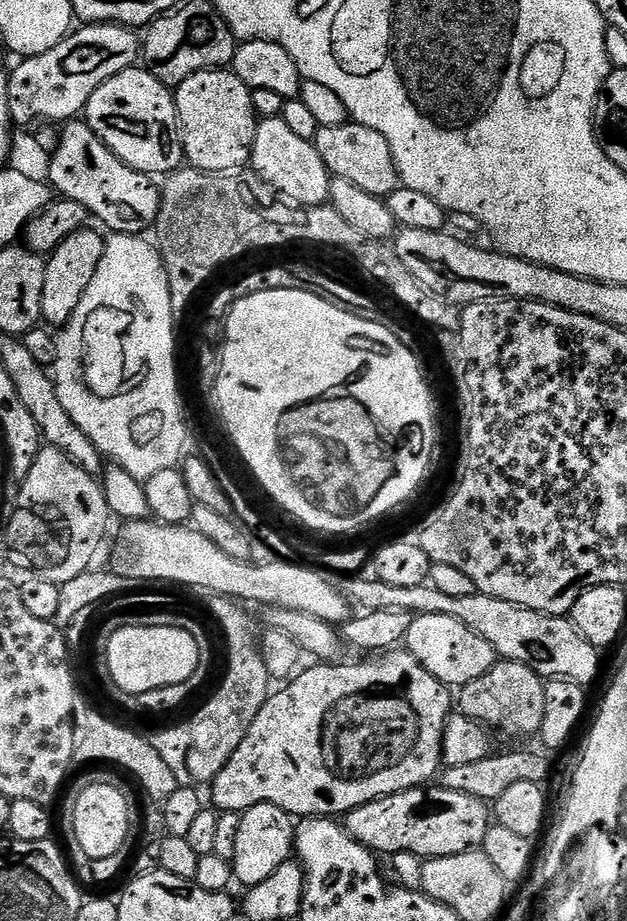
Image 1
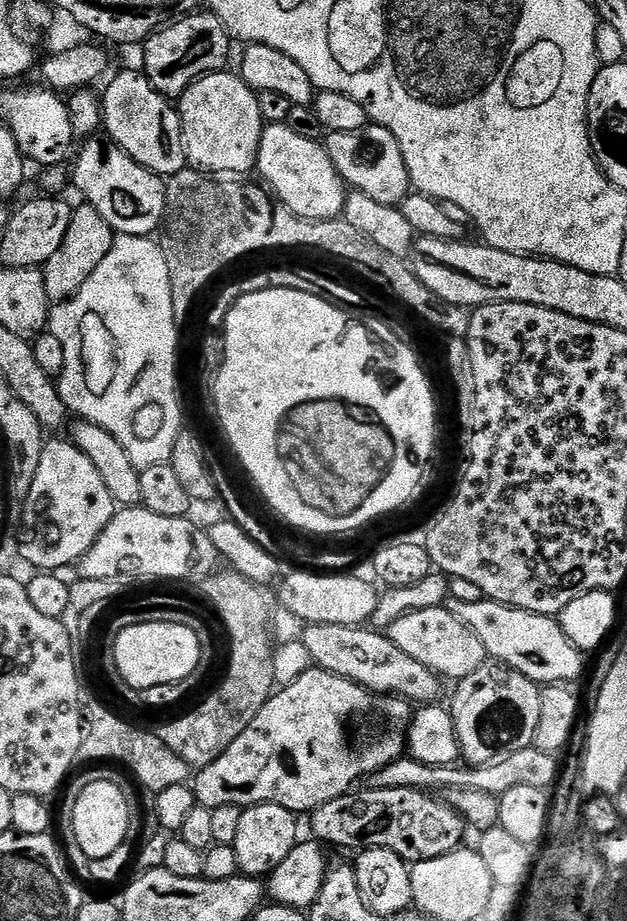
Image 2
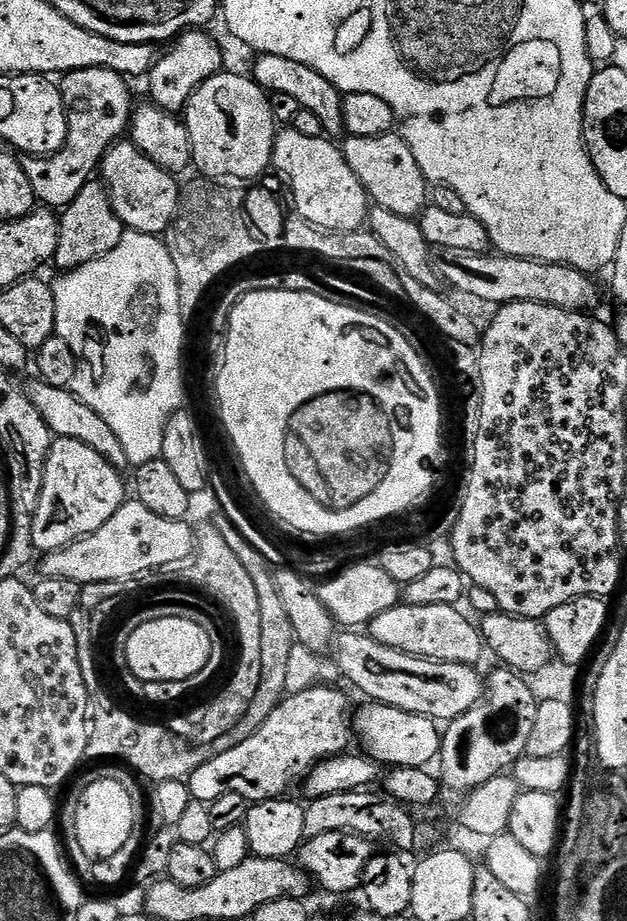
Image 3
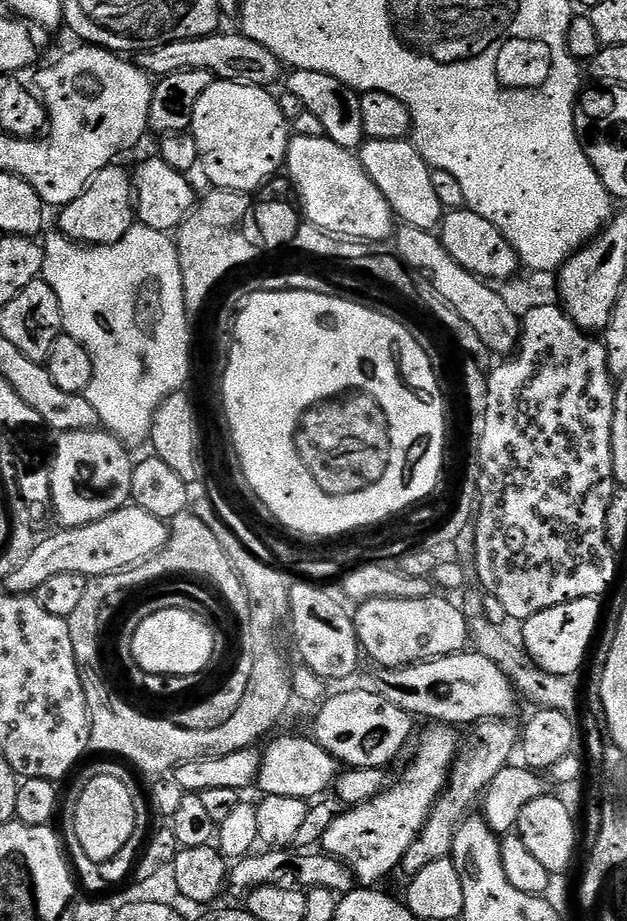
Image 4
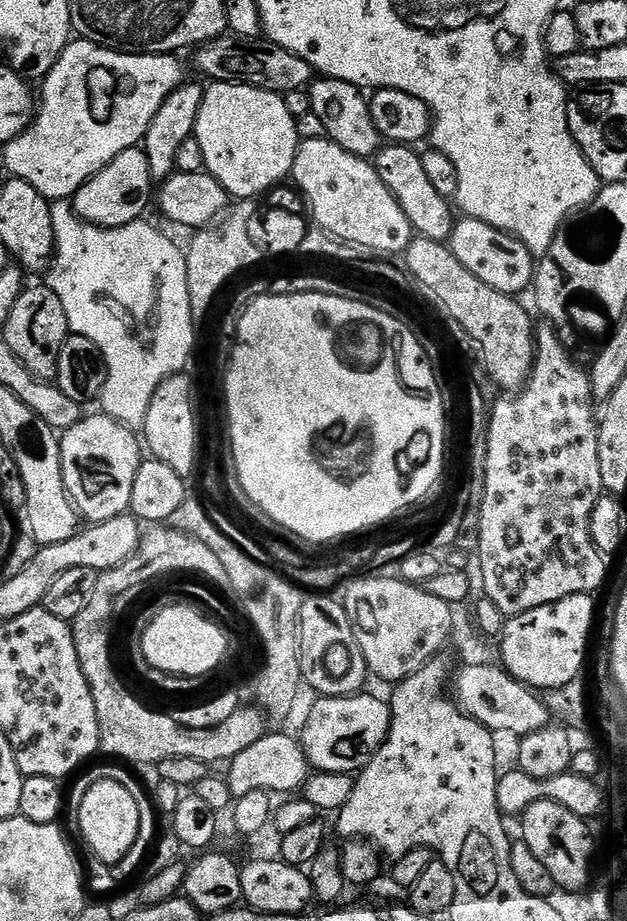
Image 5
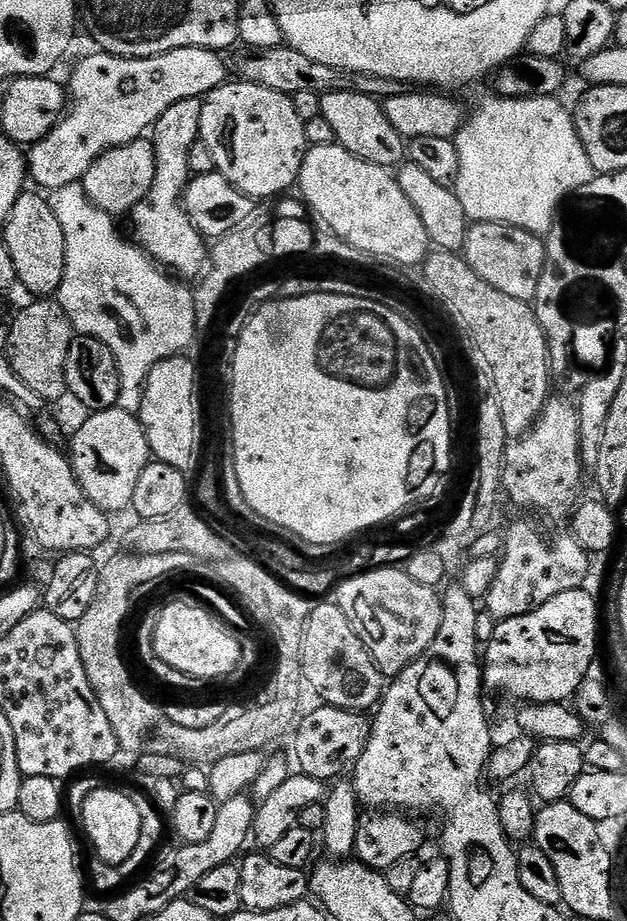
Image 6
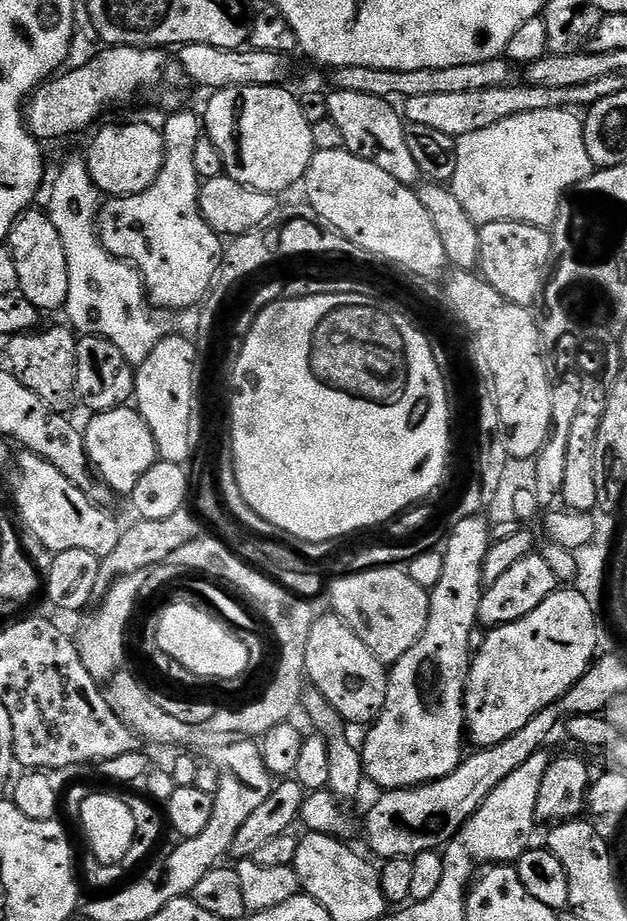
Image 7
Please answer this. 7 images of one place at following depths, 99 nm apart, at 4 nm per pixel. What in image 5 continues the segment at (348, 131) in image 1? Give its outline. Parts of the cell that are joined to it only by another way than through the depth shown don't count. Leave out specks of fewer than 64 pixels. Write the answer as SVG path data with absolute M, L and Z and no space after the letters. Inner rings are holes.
M388 144L381 147L374 157L376 173L378 178L382 178L382 182L386 182L386 190L394 194L398 206L402 206L402 214L410 218L410 226L417 237L434 242L451 241L452 228L457 222L457 217L452 216L453 205L449 197L438 194L438 190L434 190L432 183L426 179L422 155L416 151L415 147L407 144Z

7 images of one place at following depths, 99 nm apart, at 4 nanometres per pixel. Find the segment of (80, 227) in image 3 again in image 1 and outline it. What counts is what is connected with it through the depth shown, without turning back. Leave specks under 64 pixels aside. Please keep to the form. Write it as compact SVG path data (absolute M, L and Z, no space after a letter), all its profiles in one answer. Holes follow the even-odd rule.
M81 226L47 257L46 282L42 285L42 320L45 325L63 326L70 322L74 310L78 310L78 302L82 302L82 294L86 294L90 278L94 278L94 270L98 270L98 262L102 262L104 241L105 237L99 236L92 226Z

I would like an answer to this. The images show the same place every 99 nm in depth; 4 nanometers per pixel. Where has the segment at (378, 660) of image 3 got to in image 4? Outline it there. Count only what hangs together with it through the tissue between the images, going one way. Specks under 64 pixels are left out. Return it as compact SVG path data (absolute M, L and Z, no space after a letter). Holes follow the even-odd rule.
M474 650L456 652L453 656L440 656L437 660L425 660L422 664L407 664L405 668L380 668L377 671L374 691L386 702L398 706L413 717L425 716L428 722L439 722L444 726L471 726L481 720L502 720L511 717L516 708L518 693L511 682L482 654Z

